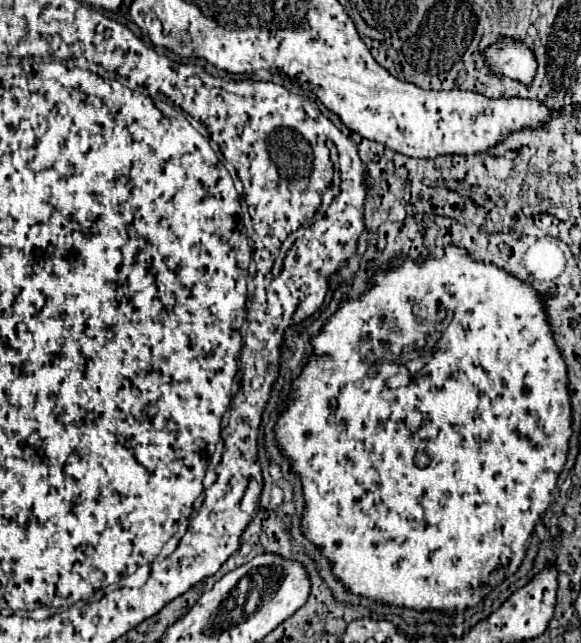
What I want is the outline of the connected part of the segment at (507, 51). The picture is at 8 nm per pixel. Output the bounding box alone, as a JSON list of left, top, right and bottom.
[482,37,538,85]

